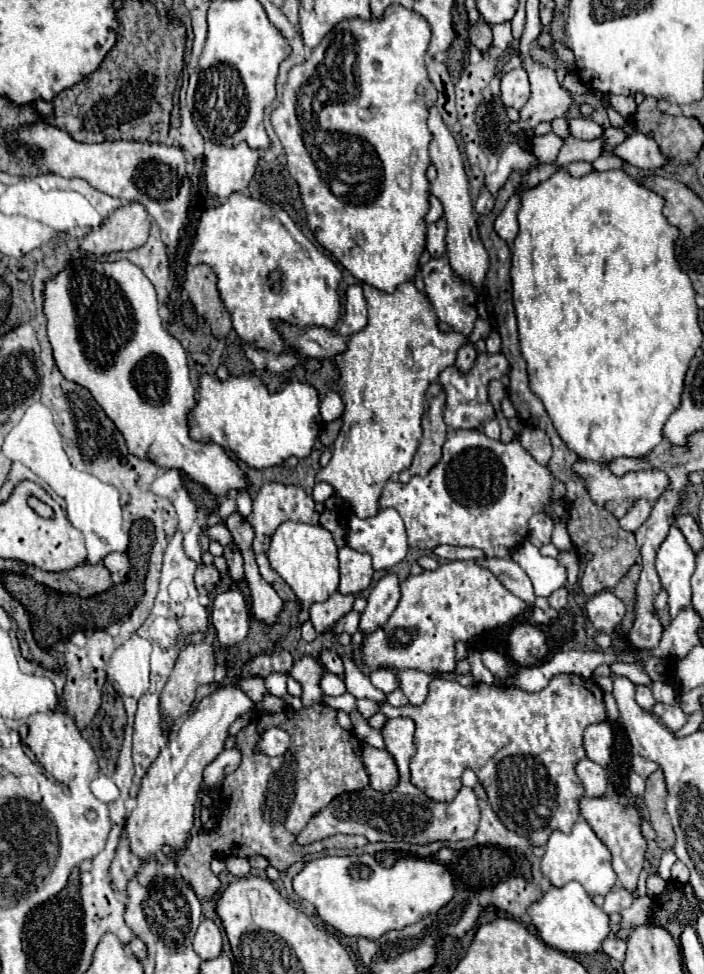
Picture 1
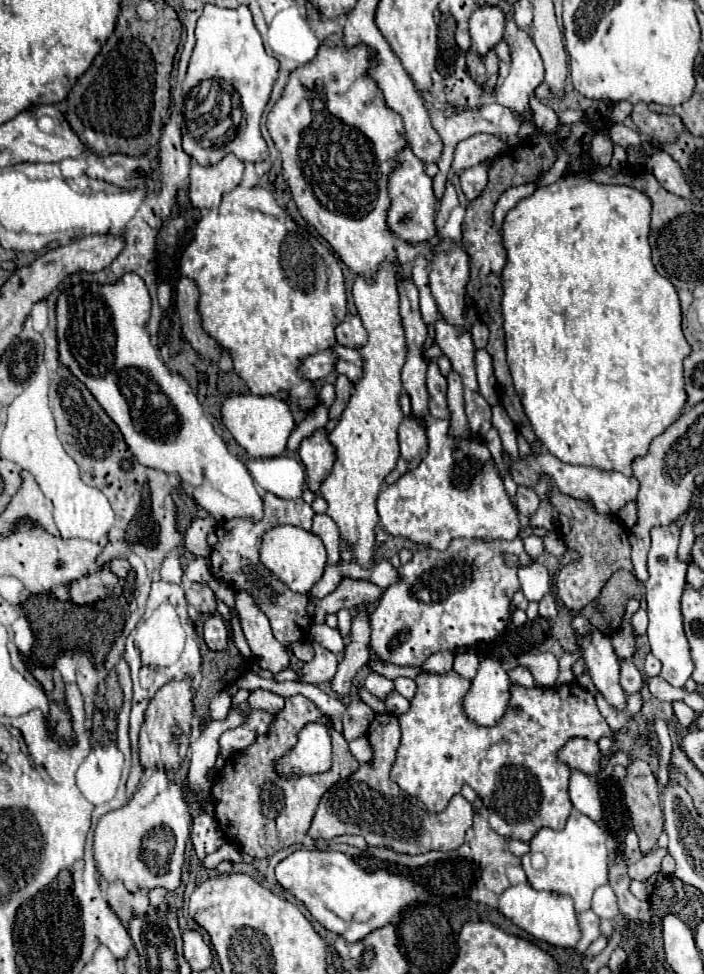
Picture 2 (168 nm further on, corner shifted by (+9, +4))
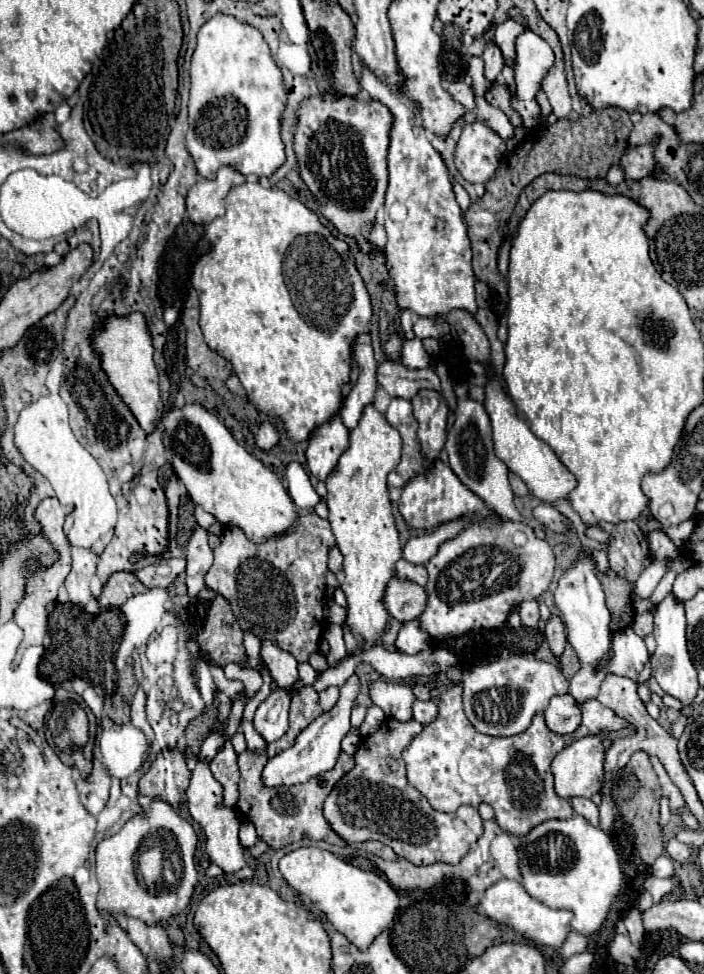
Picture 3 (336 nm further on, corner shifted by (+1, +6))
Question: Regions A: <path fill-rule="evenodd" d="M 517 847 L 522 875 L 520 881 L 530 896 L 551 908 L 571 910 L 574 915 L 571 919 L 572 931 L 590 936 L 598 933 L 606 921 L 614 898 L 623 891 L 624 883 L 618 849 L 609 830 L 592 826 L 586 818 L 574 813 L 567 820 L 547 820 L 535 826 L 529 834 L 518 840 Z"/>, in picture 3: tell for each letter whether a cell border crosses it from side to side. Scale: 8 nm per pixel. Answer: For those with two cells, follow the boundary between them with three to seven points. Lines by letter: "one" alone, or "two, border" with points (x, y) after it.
A: one

